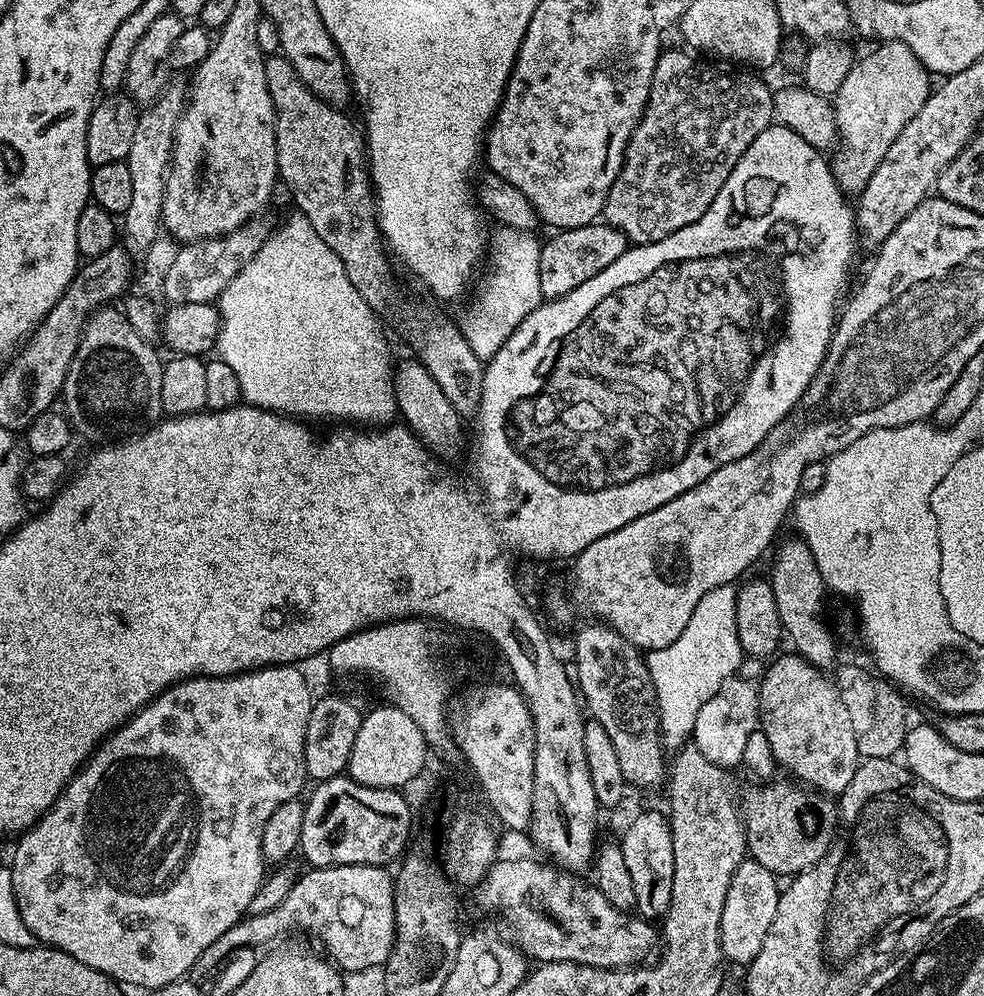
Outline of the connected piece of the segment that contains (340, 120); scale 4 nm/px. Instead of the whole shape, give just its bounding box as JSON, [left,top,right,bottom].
[265,54,485,418]

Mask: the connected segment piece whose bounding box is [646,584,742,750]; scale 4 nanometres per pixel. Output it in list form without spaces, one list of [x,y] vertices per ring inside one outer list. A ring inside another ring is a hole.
[[[733,585],[718,586],[694,606],[694,614],[690,614],[690,622],[686,622],[686,630],[678,634],[676,641],[657,652],[648,652],[646,663],[652,685],[656,691],[656,709],[660,712],[660,734],[669,749],[679,750],[689,743],[694,722],[698,718],[698,710],[718,694],[718,690],[727,680],[737,675],[736,667],[742,661],[740,643],[738,642],[738,626],[736,625],[736,593]]]

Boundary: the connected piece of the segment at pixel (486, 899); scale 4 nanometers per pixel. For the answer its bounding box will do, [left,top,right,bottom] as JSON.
[474,859,658,968]

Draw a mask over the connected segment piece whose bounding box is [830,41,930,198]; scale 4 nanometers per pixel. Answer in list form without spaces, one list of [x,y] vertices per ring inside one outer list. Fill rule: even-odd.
[[[900,41],[880,42],[869,56],[864,56],[855,61],[842,81],[842,86],[834,95],[834,107],[836,110],[836,135],[838,147],[835,149],[836,157],[831,157],[832,173],[838,182],[838,186],[849,197],[859,197],[861,190],[870,182],[874,170],[878,170],[878,162],[886,158],[886,150],[894,143],[894,138],[902,134],[906,122],[922,110],[930,91],[930,73],[924,68],[922,62],[911,52],[910,46]]]

